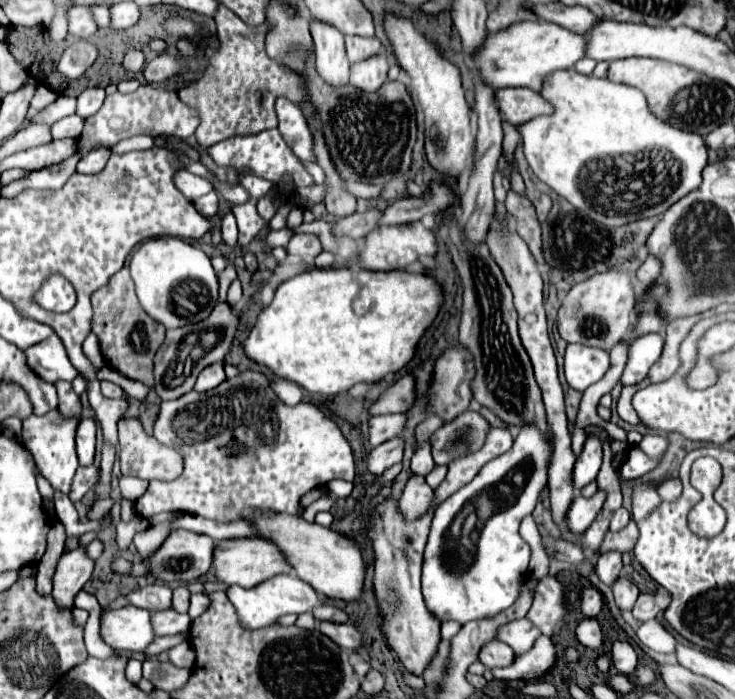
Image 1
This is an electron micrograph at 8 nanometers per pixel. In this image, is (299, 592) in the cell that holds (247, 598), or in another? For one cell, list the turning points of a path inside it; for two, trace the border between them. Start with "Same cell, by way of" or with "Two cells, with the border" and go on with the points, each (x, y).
Same cell, by way of (274, 598)

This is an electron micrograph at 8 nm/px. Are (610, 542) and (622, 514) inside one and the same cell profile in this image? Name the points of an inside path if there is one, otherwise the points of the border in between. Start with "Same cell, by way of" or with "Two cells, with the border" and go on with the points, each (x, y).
Two cells, with the border (610, 530), (614, 532), (623, 530), (628, 526), (630, 520), (632, 520)

